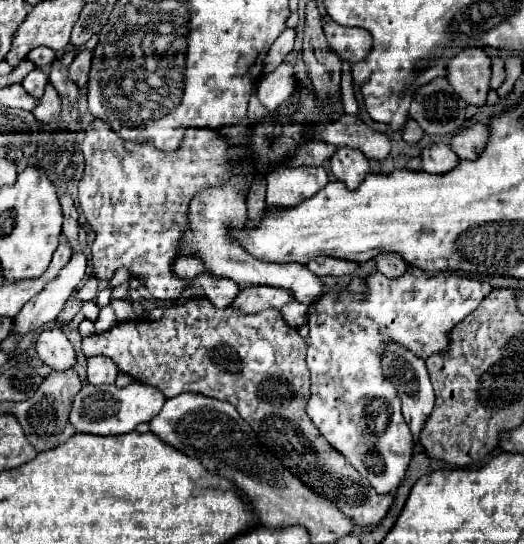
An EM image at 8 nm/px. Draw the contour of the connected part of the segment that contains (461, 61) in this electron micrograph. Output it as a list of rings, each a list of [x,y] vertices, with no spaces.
[[[463,48],[445,68],[445,78],[467,104],[483,104],[489,90],[491,60],[481,48]]]

